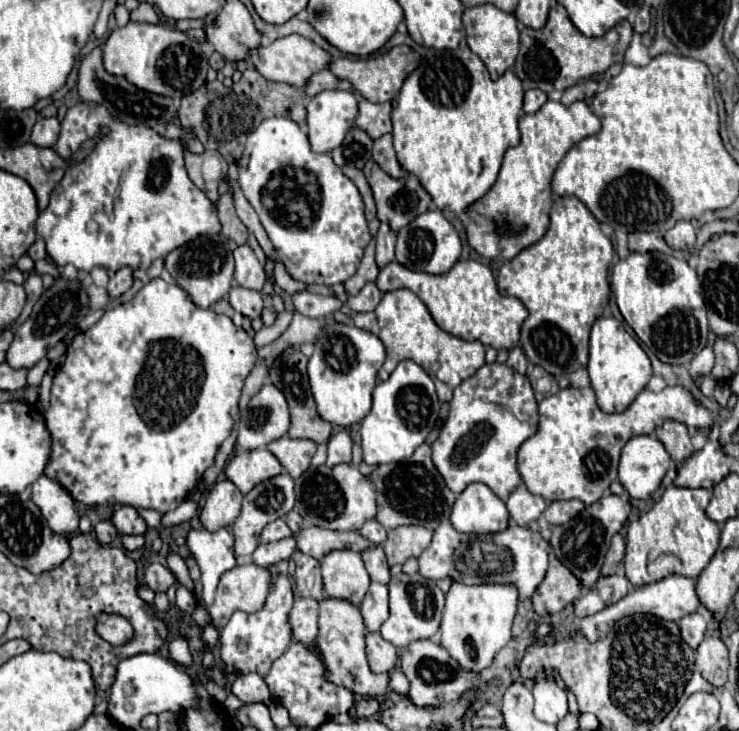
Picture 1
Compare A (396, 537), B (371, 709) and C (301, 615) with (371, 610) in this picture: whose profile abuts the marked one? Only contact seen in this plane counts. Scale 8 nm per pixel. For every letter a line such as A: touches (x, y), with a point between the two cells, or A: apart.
A: apart
B: apart
C: apart

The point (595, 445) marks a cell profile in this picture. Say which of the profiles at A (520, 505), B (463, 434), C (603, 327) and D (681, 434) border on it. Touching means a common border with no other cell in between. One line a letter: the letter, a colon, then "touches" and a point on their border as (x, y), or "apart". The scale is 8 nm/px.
A: touches (534, 493)
B: touches (524, 441)
C: touches (612, 412)
D: touches (674, 421)

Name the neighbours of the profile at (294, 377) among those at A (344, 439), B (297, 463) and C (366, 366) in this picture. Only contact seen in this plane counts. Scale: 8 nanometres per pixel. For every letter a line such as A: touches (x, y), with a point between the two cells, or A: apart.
A: touches (329, 437)
B: touches (303, 438)
C: touches (316, 406)

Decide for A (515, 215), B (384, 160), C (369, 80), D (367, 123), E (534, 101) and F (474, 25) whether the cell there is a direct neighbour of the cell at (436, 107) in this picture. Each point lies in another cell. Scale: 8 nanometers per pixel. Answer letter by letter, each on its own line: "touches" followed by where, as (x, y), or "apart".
A: touches (500, 166)
B: touches (397, 159)
C: touches (407, 77)
D: touches (390, 116)
E: touches (522, 103)
F: touches (485, 65)

